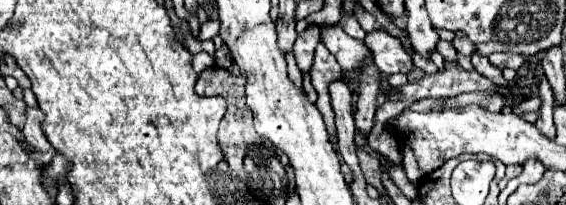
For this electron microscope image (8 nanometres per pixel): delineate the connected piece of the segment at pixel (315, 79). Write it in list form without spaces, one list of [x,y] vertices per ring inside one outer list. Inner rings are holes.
[[[319,43],[317,51],[315,51],[315,63],[311,69],[311,83],[319,95],[317,109],[323,115],[325,129],[331,139],[335,137],[335,113],[331,107],[331,97],[329,97],[329,83],[341,79],[341,73],[343,73],[343,69],[337,65],[337,59],[325,49],[323,43]]]

